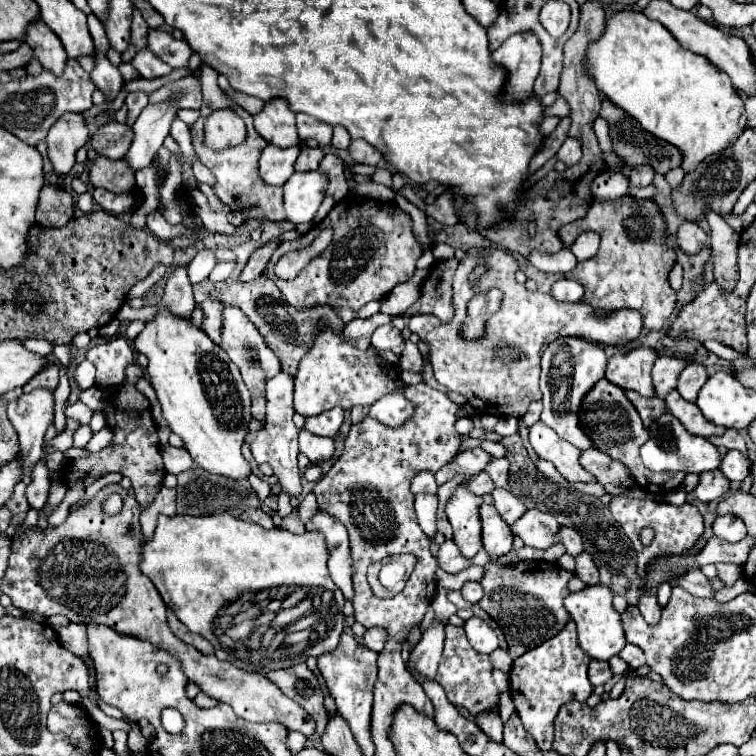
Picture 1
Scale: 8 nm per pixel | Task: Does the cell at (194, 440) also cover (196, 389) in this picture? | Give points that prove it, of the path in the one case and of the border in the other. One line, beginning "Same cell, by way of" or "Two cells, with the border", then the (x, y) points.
Same cell, by way of (186, 415)

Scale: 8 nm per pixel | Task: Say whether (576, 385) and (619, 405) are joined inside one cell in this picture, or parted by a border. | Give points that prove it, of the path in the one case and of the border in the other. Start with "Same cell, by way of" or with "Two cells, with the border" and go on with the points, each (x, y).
Two cells, with the border (594, 447), (594, 442), (585, 434), (580, 425), (578, 413), (587, 392), (601, 378), (605, 377)

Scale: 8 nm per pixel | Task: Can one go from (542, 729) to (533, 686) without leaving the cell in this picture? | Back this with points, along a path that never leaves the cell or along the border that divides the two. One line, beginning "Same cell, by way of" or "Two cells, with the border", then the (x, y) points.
Same cell, by way of (538, 712)

